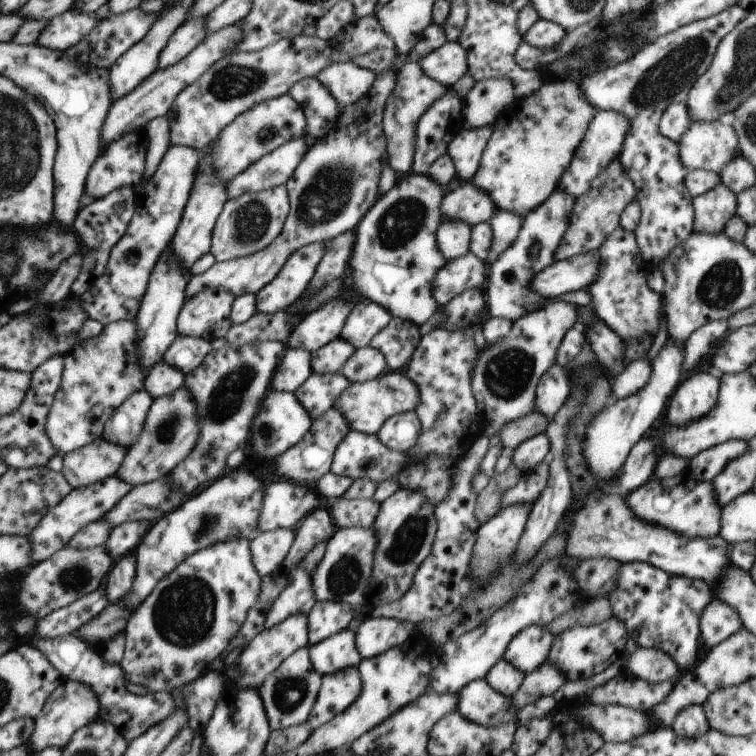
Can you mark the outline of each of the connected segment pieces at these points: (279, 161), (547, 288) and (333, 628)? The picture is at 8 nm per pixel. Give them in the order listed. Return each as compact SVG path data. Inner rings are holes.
M300 138L290 140L270 154L266 154L226 184L228 200L239 198L248 192L254 193L286 185L308 150L306 138Z
M596 251L555 261L532 278L530 290L542 298L555 298L574 290L585 290L598 278L599 267Z
M317 601L307 616L309 645L314 645L347 629L356 616L356 607L344 602Z

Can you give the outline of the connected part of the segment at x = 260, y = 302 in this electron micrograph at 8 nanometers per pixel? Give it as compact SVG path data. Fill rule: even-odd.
M316 242L296 250L280 273L255 294L257 313L274 314L291 306L306 291L324 257L326 245Z

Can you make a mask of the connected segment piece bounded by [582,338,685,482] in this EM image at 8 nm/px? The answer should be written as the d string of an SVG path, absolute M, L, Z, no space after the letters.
M667 339L664 346L654 359L650 359L650 380L648 384L636 394L625 400L613 400L606 406L606 410L598 412L590 426L586 428L584 441L584 460L588 470L601 482L614 480L614 474L622 469L631 449L647 435L648 430L659 416L665 413L665 407L673 396L682 380L682 364L684 364L684 345Z

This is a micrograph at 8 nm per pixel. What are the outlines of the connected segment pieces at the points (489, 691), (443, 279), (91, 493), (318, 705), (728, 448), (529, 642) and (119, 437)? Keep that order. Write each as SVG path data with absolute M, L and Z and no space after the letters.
M485 678L469 682L458 696L457 711L470 722L488 728L517 724L519 710L511 697L495 691Z
M472 252L446 260L445 266L433 281L433 298L438 306L445 306L464 290L480 288L487 282L488 264Z
M115 476L106 478L101 483L96 483L88 488L76 488L72 490L57 506L54 506L47 514L36 524L29 540L33 546L31 567L40 564L50 556L56 554L56 551L62 550L70 541L70 538L83 530L88 524L102 519L104 514L110 512L110 508L122 500L130 490L133 490L130 484L118 480Z
M358 667L338 670L335 674L321 676L320 689L310 717L304 726L311 734L341 714L358 698L361 690L361 677Z
M731 439L720 445L708 448L694 456L689 462L687 471L696 478L696 480L710 480L724 470L728 462L740 458L748 449L746 441L741 439Z
M532 625L523 628L508 643L503 658L527 675L548 660L554 639L546 627Z
M140 390L134 392L129 397L129 400L120 404L114 414L110 416L110 419L104 424L103 436L106 442L112 442L113 444L120 444L120 446L128 448L140 436L142 426L144 426L144 420L148 416L148 410L150 410L153 404L153 399L146 390Z

